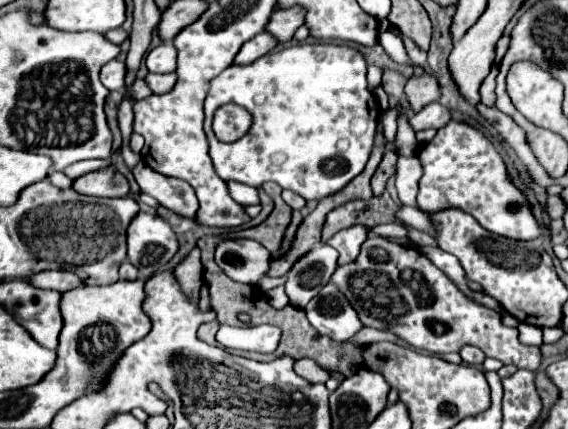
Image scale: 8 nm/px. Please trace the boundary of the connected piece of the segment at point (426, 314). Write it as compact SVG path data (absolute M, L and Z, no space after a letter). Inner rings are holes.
M369 236L357 260L337 266L331 282L357 310L363 326L389 330L419 350L447 354L459 352L459 348L469 344L481 348L485 356L493 356L503 364L515 364L517 368L537 370L541 364L537 346L521 344L517 328L503 326L499 312L469 300L415 248L395 244L383 236Z

